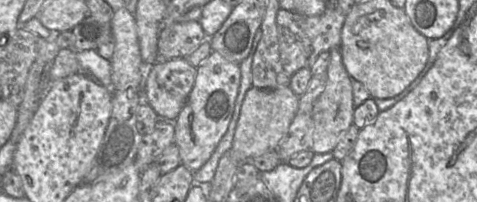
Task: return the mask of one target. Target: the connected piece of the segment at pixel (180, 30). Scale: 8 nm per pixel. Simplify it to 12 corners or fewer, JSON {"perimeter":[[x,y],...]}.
{"perimeter":[[197,21],[159,32],[158,61],[185,58],[208,37]]}

